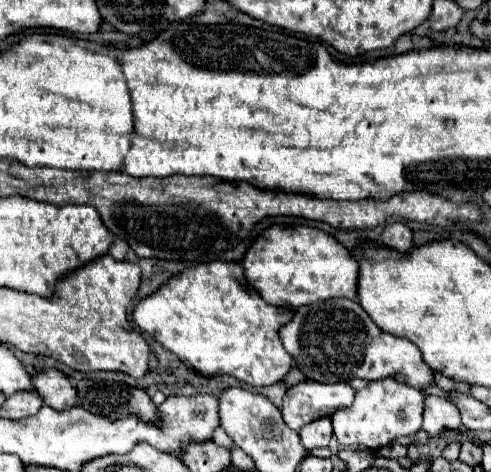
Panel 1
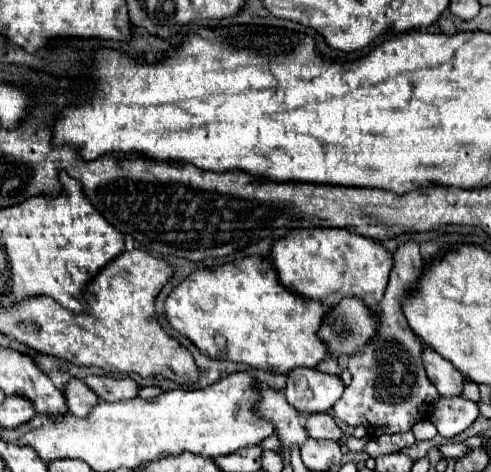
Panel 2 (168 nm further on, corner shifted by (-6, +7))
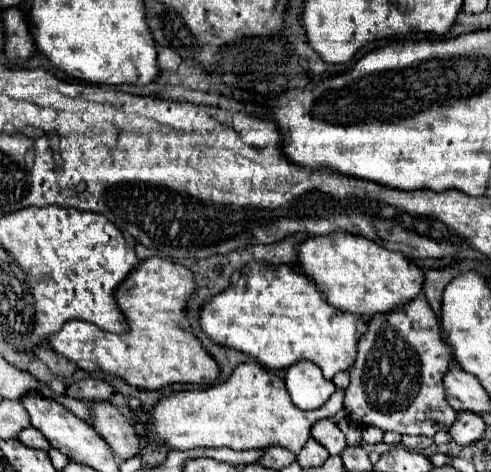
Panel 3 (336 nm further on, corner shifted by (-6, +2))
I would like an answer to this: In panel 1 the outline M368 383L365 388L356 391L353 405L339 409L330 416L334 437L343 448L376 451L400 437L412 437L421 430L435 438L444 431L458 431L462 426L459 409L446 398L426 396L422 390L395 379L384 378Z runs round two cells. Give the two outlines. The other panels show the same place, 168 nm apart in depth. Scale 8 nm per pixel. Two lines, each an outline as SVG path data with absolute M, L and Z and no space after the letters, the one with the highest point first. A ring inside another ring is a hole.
M389 378L368 383L365 388L356 391L353 405L339 409L330 416L334 437L341 447L376 451L400 437L412 437L422 430L426 398L422 390Z
M426 396L422 415L422 430L432 438L444 431L458 431L462 426L459 409L443 397Z

